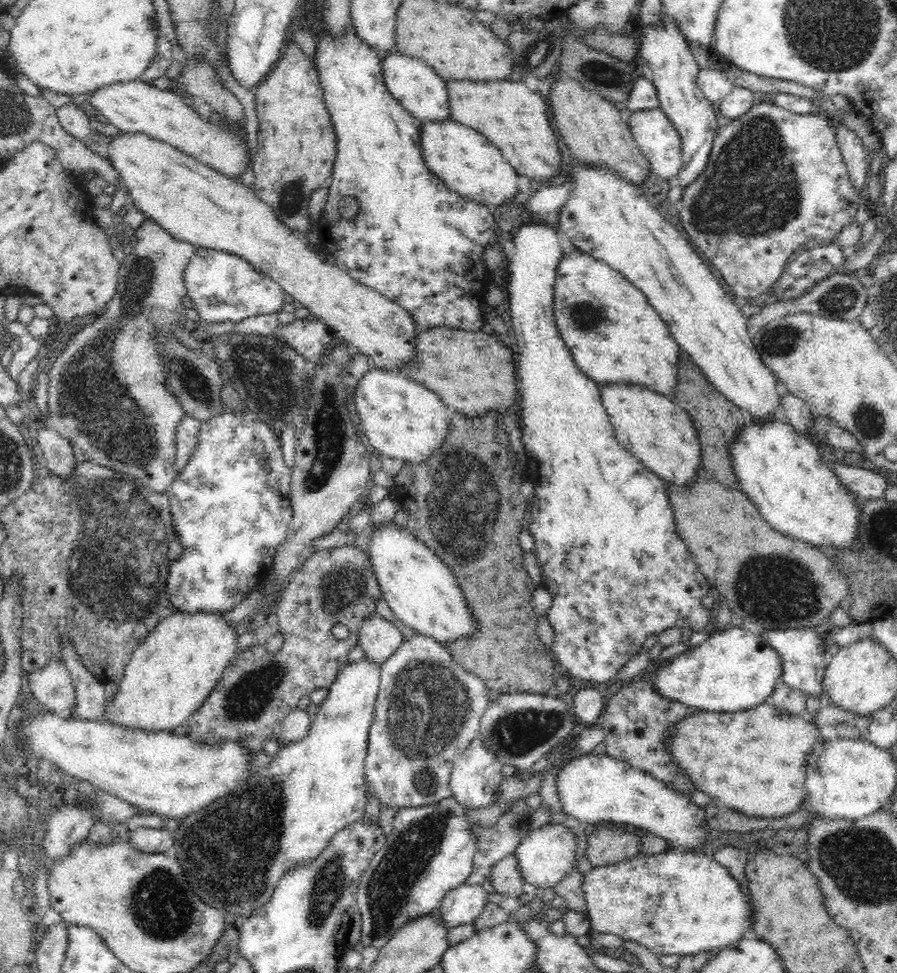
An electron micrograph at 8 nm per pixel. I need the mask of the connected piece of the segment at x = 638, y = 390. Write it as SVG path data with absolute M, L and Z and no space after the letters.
M605 384L600 386L599 389L602 404L610 415L611 425L620 445L667 484L689 485L696 476L695 472L702 469L702 445L698 441L698 433L690 415L668 396L661 395L638 384L633 386L628 384Z

